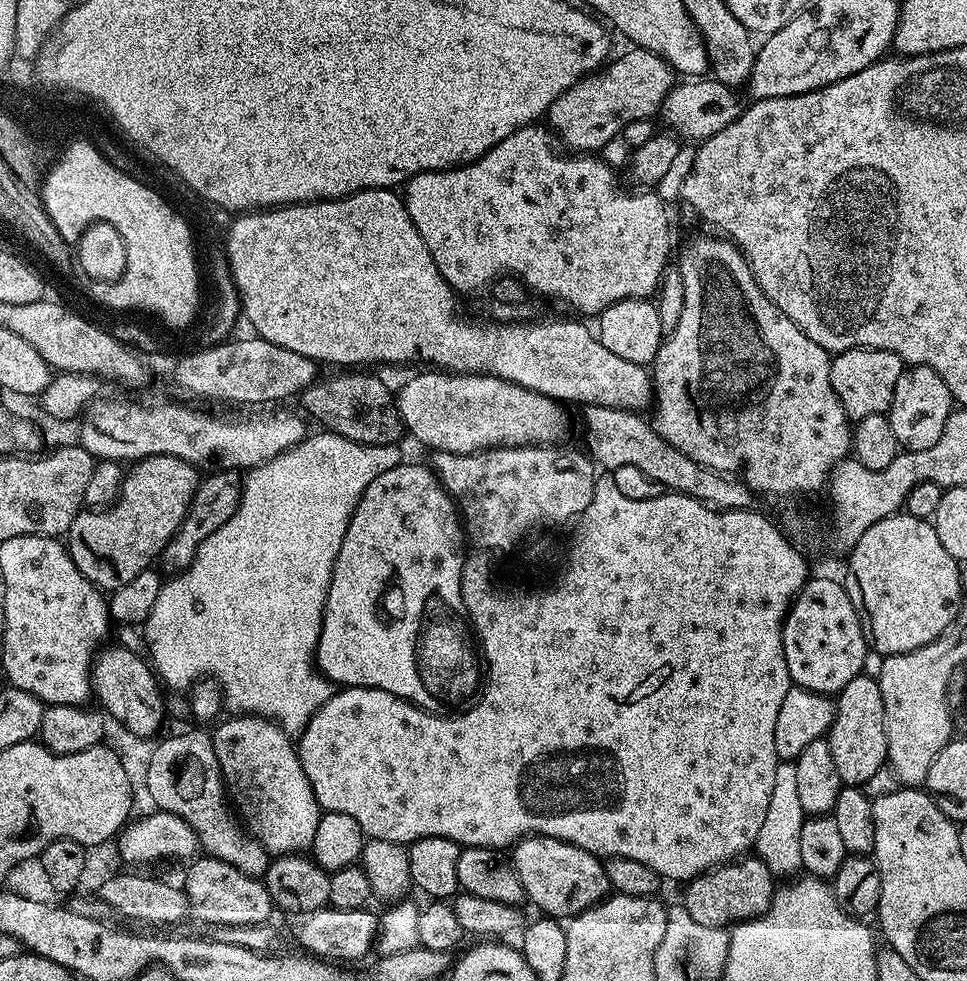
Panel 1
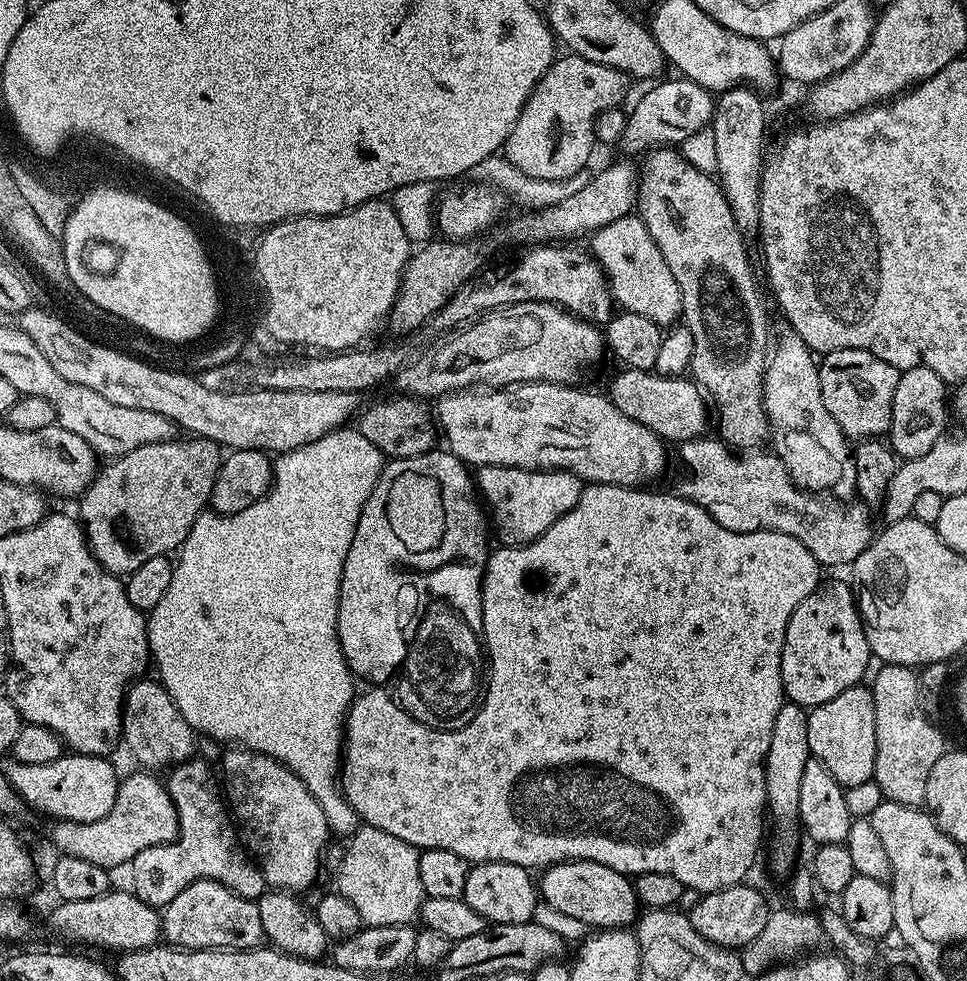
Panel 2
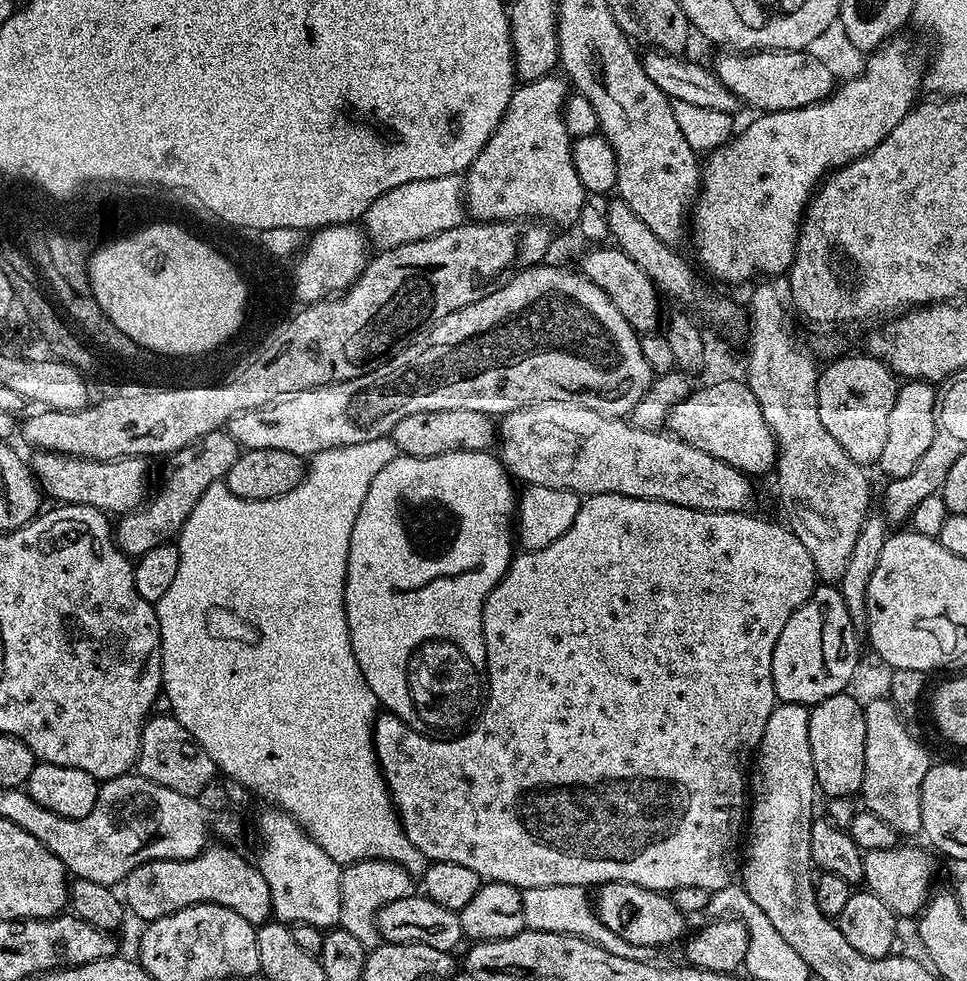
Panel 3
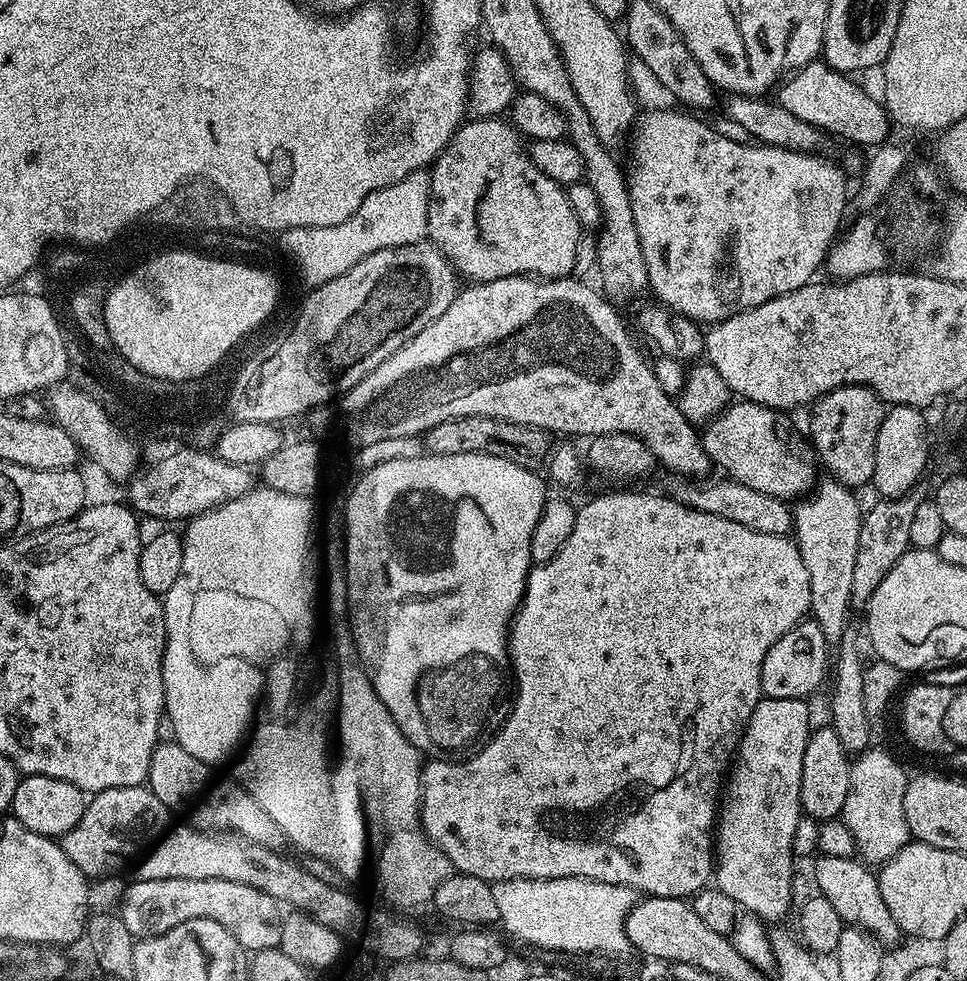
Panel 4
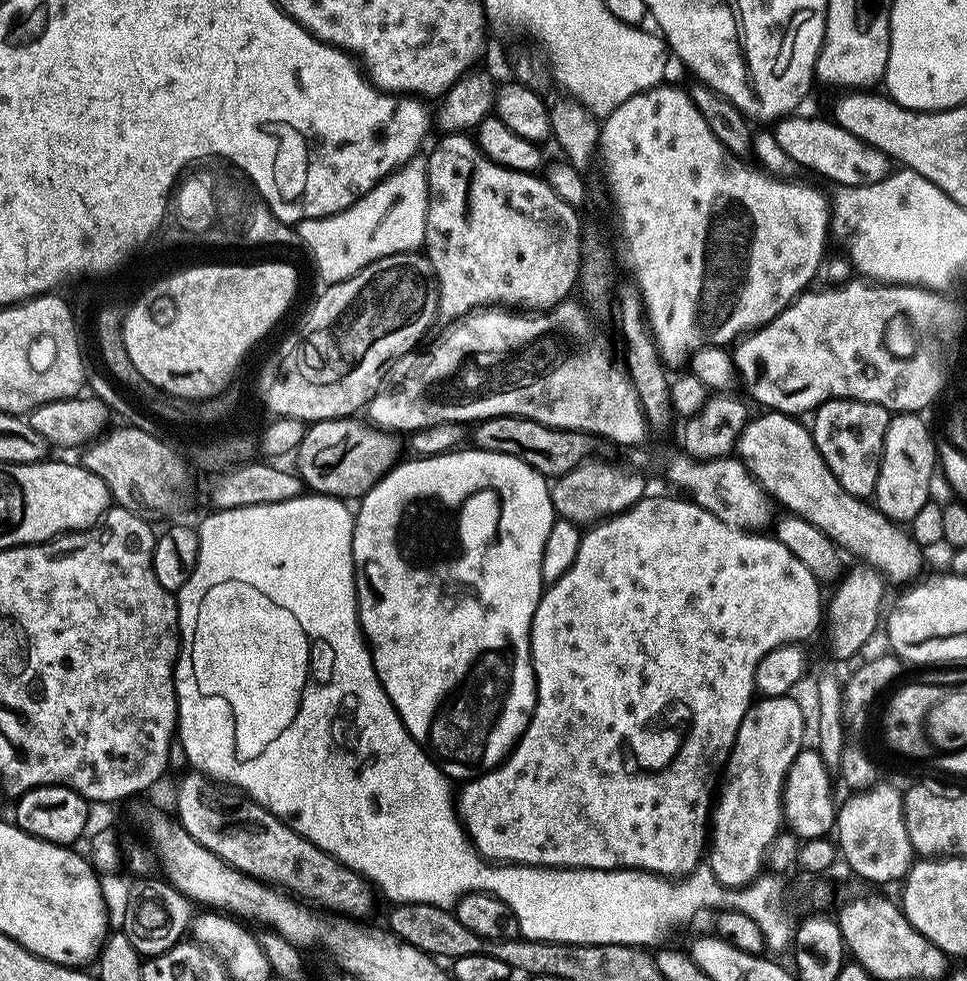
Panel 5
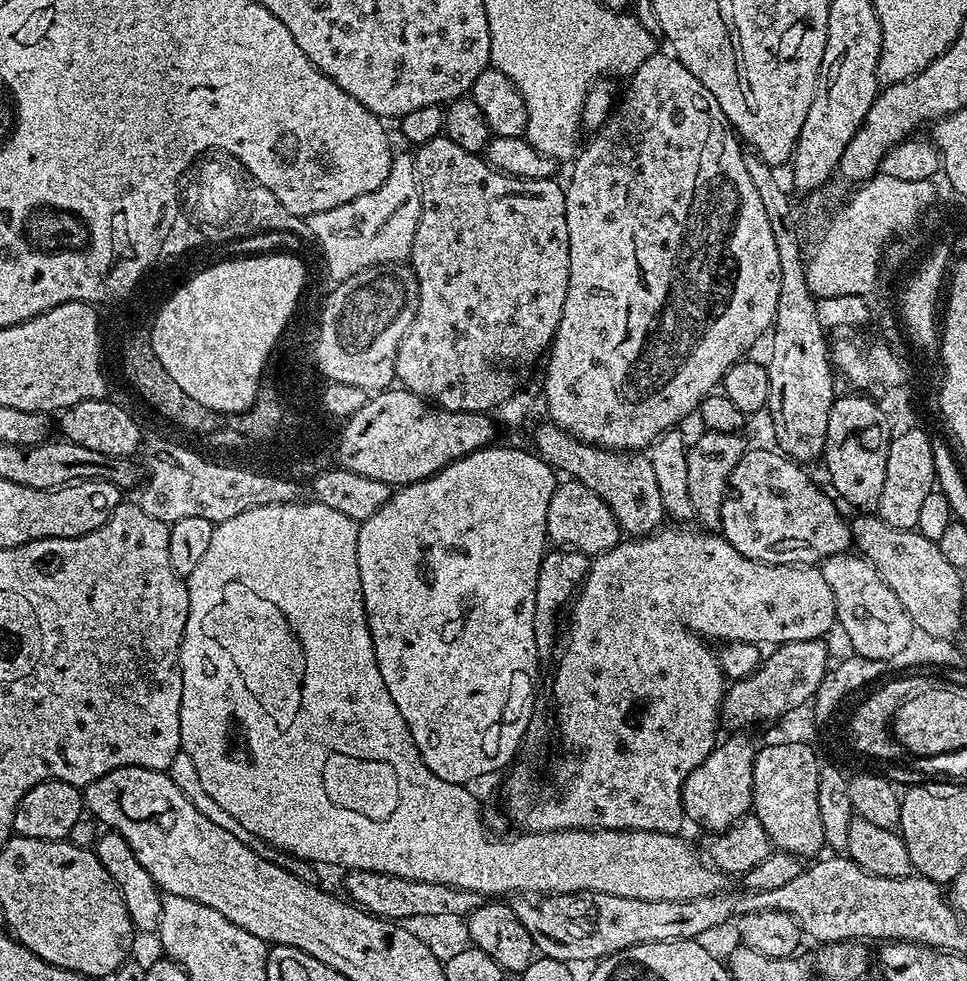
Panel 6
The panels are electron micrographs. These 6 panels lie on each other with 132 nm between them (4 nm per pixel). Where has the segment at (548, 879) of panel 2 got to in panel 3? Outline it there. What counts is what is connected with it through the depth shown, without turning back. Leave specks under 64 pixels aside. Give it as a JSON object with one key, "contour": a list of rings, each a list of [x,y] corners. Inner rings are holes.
{"contour":[[[626,882],[599,885],[597,892],[600,893],[594,896],[594,907],[600,915],[600,921],[614,930],[618,938],[626,938],[626,942],[635,948],[647,950],[656,948],[659,944],[672,944],[684,932],[685,913],[678,910],[671,895]]]}

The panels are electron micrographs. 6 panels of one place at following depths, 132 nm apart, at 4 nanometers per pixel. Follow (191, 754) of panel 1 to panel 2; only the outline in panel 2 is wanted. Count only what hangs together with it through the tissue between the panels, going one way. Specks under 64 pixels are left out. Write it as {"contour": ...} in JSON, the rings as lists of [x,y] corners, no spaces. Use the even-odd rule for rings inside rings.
{"contour":[[[199,758],[185,760],[175,765],[167,776],[166,787],[178,814],[180,834],[171,844],[142,850],[130,861],[131,891],[152,908],[163,910],[195,880],[212,879],[244,899],[259,901],[266,891],[264,876],[242,847],[233,817],[221,793],[220,796],[216,793],[216,780],[207,762]]]}

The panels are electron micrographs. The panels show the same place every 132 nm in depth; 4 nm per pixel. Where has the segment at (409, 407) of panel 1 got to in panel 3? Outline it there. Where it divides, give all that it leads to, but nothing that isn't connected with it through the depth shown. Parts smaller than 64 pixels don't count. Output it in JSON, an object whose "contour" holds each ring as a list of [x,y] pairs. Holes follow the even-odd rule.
{"contour":[[[548,400],[544,404],[531,404],[529,408],[507,412],[498,424],[498,448],[499,444],[501,464],[517,481],[524,480],[525,485],[570,490],[582,498],[598,494],[622,494],[707,512],[748,512],[751,509],[753,481],[734,466],[706,454],[706,450],[690,446],[674,435],[646,432],[635,428],[627,419],[598,414],[568,400]]]}

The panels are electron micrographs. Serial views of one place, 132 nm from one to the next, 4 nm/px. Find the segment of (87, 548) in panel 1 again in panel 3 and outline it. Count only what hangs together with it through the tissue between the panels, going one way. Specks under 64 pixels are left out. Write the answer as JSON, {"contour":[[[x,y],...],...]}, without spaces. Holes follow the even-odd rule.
{"contour":[[[226,430],[211,432],[198,438],[190,446],[171,453],[163,461],[164,473],[160,476],[160,489],[153,491],[135,512],[119,517],[120,525],[114,528],[116,547],[129,558],[138,558],[154,546],[171,541],[184,527],[190,510],[206,494],[206,486],[221,483],[227,477],[230,466],[241,454],[241,447]]]}

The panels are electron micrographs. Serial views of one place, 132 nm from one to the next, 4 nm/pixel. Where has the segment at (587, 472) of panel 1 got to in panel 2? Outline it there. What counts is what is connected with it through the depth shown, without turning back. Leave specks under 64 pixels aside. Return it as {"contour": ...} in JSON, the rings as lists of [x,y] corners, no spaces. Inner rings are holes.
{"contour":[[[483,466],[475,473],[474,480],[486,505],[495,539],[497,536],[499,543],[504,546],[529,544],[546,534],[546,530],[550,530],[558,518],[562,518],[576,505],[582,487],[580,479],[569,472],[531,472],[525,468],[502,466]]]}

